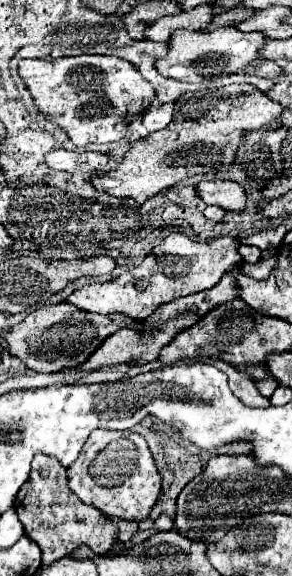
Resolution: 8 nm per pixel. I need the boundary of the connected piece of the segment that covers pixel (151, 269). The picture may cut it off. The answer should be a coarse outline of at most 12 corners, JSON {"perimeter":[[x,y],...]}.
{"perimeter":[[170,233],[140,265],[66,301],[144,321],[214,287],[240,261],[234,237]]}

